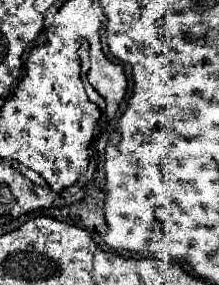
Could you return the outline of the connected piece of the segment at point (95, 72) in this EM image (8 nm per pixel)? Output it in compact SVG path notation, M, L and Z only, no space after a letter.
M98 29L86 37L90 45L90 71L88 71L88 83L106 99L106 113L114 117L114 113L120 107L120 101L126 95L126 75L124 67L118 63L112 63L102 53Z

